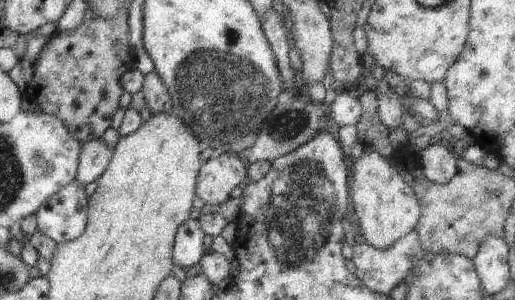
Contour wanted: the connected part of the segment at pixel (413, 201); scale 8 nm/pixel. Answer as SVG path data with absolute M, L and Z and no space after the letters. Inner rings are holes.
M377 151L364 152L354 162L350 195L358 214L365 243L379 250L387 250L407 233L414 231L421 216L421 207L413 189L385 157Z

